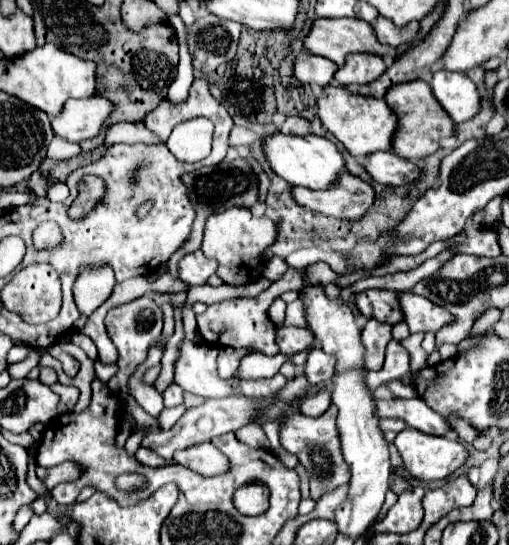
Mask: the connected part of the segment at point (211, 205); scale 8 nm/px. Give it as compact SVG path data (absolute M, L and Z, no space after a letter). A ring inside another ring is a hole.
M234 160L230 162L228 166L216 166L216 168L200 168L196 172L186 172L182 176L182 184L186 186L188 190L188 196L190 196L190 202L196 210L196 218L194 218L194 224L192 224L192 232L188 236L188 240L184 242L184 246L174 252L172 258L182 258L182 252L194 252L200 248L202 244L202 234L204 234L204 224L208 220L208 216L216 214L216 212L222 212L222 210L228 210L232 206L242 206L242 208L250 208L256 200L258 200L258 180L256 176L252 174L250 166L244 162L244 160Z

